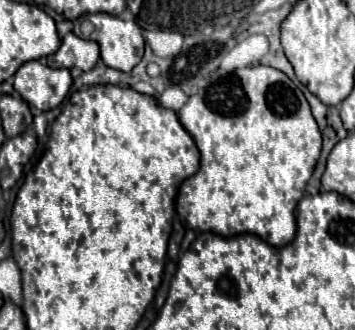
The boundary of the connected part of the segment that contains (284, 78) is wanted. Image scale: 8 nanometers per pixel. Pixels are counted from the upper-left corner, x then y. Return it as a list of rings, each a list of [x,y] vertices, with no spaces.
[[[242,67],[222,77],[206,79],[198,93],[190,95],[178,111],[182,127],[192,135],[200,151],[200,169],[180,185],[176,197],[176,213],[188,229],[212,231],[216,235],[258,235],[272,247],[288,245],[296,235],[294,209],[304,195],[306,183],[312,177],[318,155],[322,151],[322,135],[304,93],[290,81],[288,75],[270,67]]]

